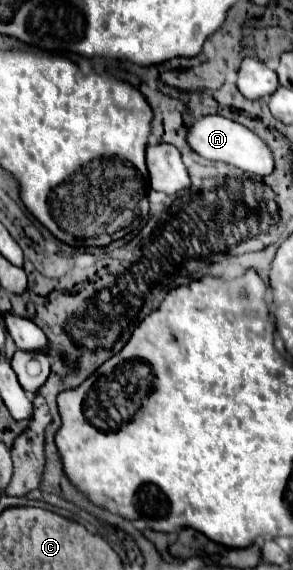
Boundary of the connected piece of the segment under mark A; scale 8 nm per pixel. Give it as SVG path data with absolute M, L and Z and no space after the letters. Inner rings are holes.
M202 116L188 130L188 144L206 160L220 160L244 170L250 176L268 176L274 172L274 156L268 144L256 136L250 128L224 118L224 116Z

